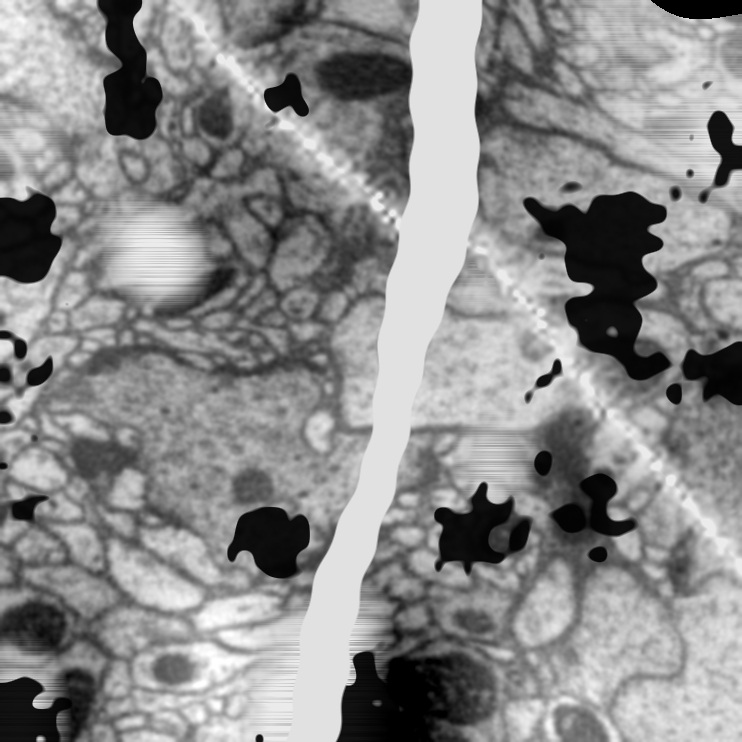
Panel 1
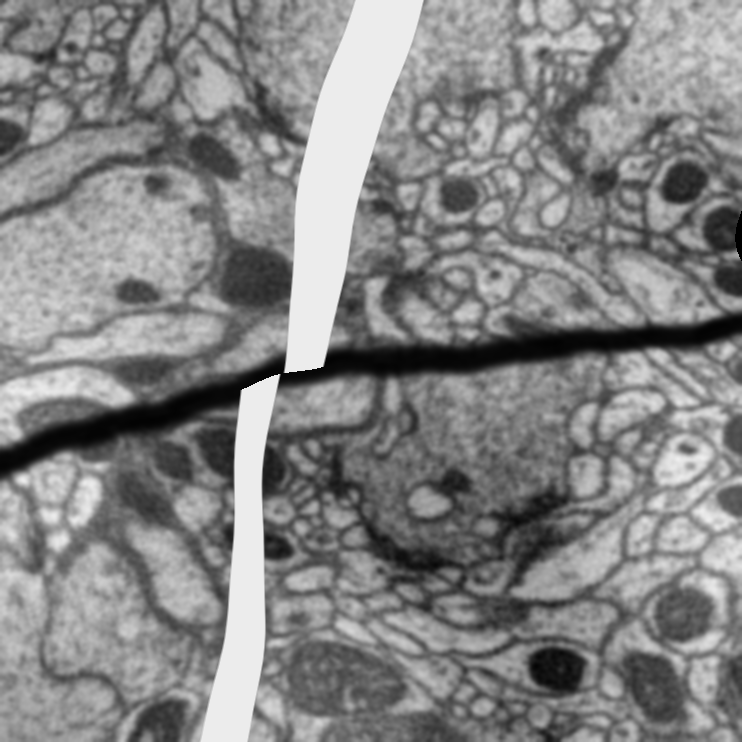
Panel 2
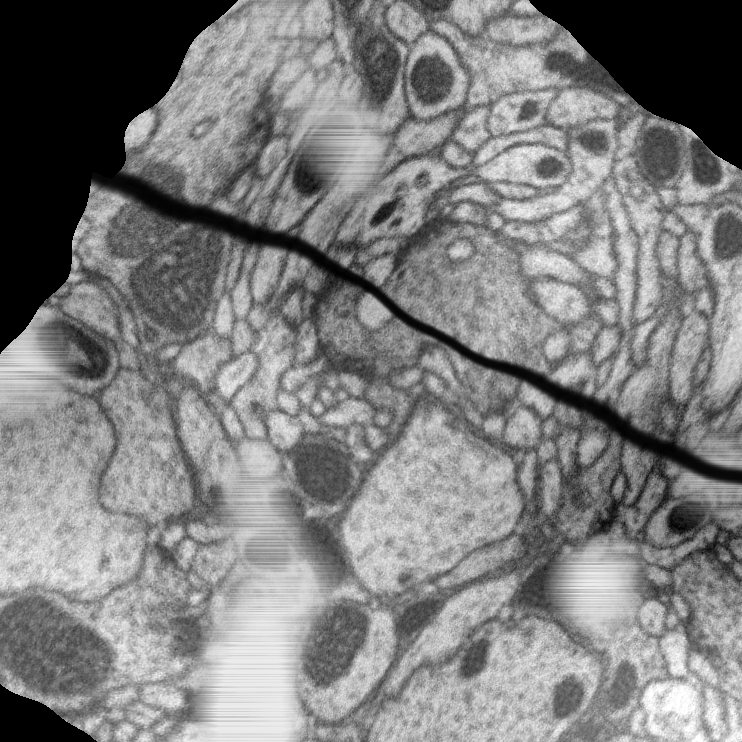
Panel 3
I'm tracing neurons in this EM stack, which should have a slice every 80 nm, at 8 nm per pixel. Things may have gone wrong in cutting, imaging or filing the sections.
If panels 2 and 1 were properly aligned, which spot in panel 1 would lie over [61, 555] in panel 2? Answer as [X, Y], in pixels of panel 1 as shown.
[653, 583]

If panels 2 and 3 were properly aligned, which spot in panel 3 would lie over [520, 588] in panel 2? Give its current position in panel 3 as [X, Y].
[349, 222]

